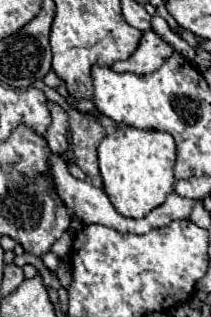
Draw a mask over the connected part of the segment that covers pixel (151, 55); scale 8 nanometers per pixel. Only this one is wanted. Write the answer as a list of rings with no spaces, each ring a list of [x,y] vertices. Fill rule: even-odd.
[[[145,31],[137,51],[127,61],[117,61],[111,69],[117,73],[135,73],[135,75],[149,75],[157,71],[169,57],[173,49],[163,43],[153,31]]]

